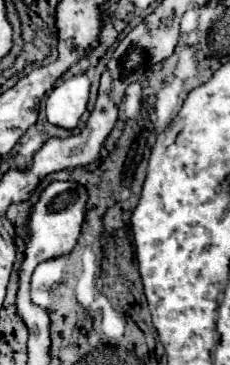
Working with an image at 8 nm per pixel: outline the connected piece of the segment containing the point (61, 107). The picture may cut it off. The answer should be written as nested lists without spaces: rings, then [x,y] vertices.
[[[77,75],[55,87],[47,99],[47,121],[55,127],[75,129],[87,109],[89,77]]]

